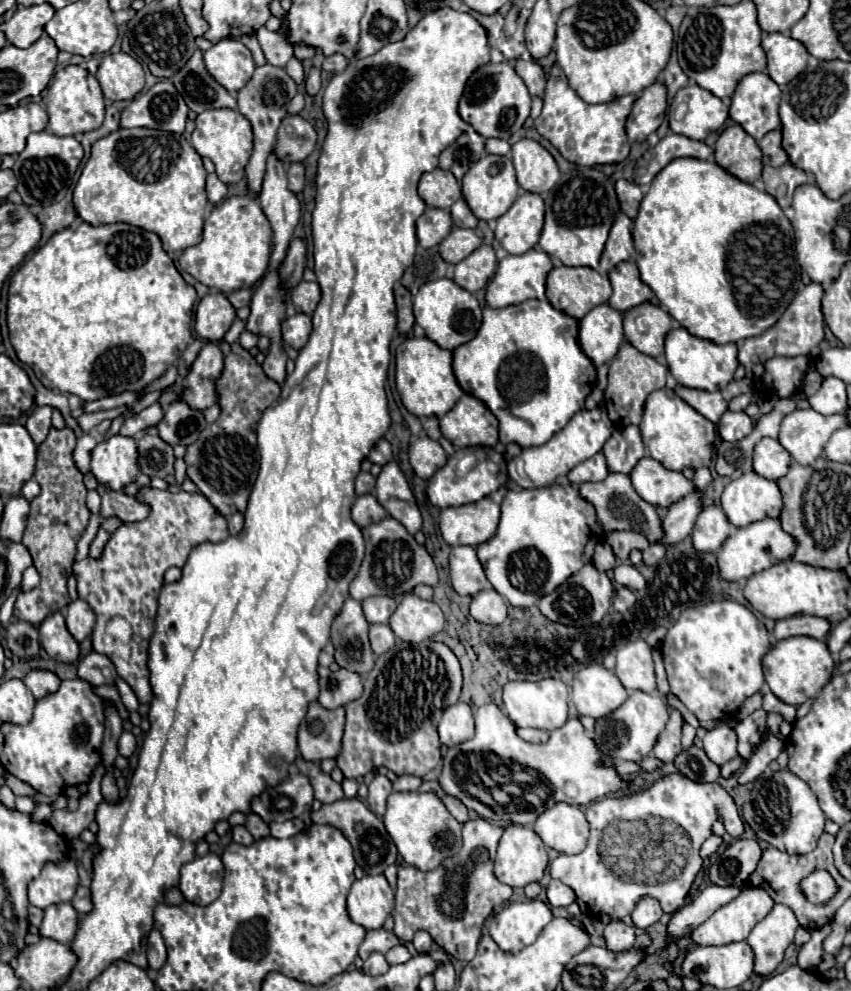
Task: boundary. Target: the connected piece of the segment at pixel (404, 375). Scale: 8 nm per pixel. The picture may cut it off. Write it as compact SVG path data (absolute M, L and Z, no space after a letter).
M410 337L396 349L396 387L400 391L404 407L416 417L442 417L464 395L452 371L452 351L440 349L428 337Z

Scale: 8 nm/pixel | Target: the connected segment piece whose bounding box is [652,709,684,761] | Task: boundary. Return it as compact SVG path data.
M670 709L670 721L666 725L666 729L660 733L652 753L660 759L660 761L674 761L674 757L682 751L680 747L680 737L682 737L682 715L678 709Z

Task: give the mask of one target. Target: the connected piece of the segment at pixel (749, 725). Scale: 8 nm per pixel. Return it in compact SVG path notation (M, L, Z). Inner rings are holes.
M758 709L752 715L748 715L744 721L740 721L740 725L736 727L738 753L744 759L748 759L750 753L756 749L756 745L762 741L762 731L760 731L762 721L766 721L766 711Z

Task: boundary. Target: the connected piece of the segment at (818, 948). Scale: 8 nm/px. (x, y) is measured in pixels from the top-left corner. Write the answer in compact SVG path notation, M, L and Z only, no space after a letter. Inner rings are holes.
M824 925L824 927L812 931L812 939L800 947L800 953L798 953L800 967L804 967L804 969L816 967L822 961L822 941L828 933L830 933L830 925Z

